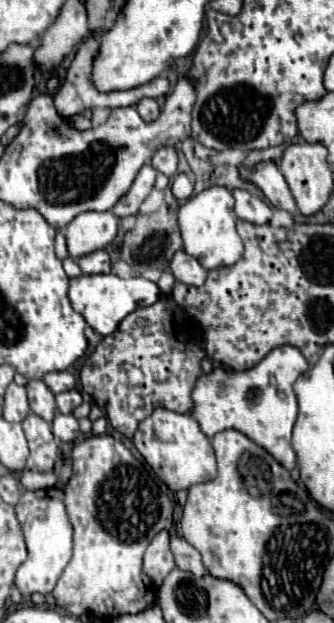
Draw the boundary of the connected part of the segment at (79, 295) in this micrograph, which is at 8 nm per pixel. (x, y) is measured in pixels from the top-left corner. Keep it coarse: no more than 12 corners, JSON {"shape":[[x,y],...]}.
{"shape":[[81,276],[69,300],[101,336],[141,306],[159,286],[141,276]]}

